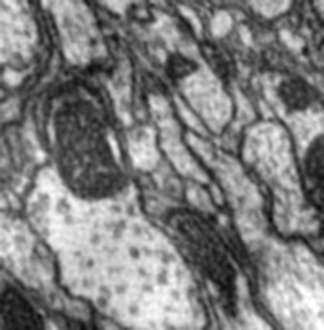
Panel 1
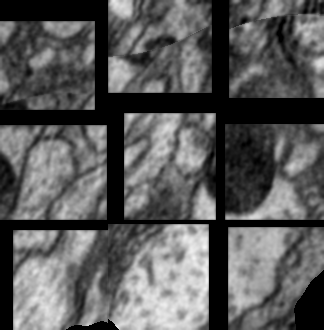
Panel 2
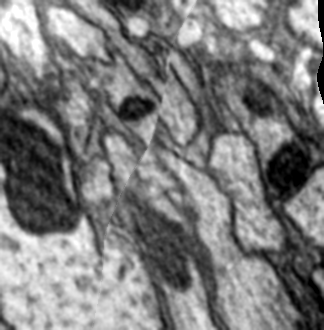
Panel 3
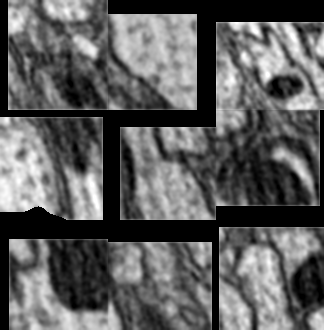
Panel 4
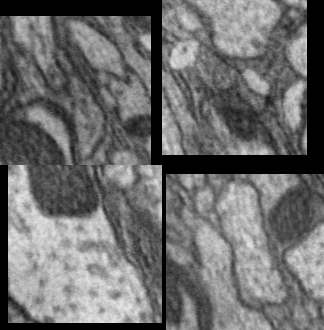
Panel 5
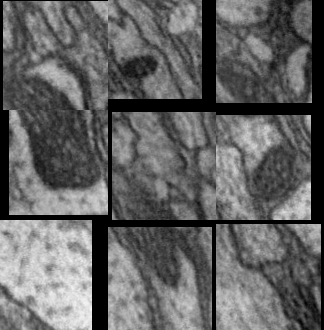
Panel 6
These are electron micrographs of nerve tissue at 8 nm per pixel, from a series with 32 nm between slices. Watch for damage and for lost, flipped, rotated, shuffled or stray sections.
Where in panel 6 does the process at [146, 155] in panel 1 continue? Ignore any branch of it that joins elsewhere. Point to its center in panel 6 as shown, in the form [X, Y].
[118, 143]

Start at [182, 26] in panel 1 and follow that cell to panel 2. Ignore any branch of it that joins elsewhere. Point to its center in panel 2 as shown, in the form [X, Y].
[165, 38]

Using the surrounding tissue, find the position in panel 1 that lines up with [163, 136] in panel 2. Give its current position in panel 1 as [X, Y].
[172, 131]

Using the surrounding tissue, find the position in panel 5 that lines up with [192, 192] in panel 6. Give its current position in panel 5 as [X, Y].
[189, 232]

